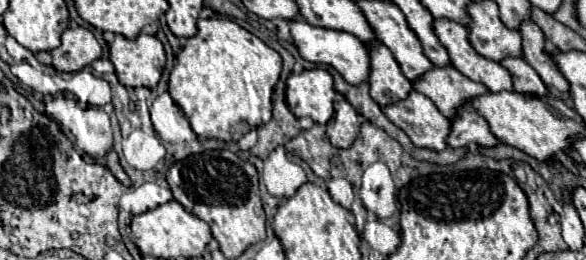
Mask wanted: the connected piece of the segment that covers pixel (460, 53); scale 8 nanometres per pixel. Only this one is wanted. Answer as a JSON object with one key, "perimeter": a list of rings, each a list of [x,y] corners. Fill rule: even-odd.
{"perimeter":[[[433,19],[433,31],[439,43],[447,49],[451,65],[457,71],[465,73],[465,77],[483,83],[487,89],[493,89],[495,93],[501,89],[513,89],[509,71],[501,69],[499,63],[485,59],[479,53],[473,53],[473,47],[465,37],[465,29],[461,29],[459,23],[451,19]]]}

